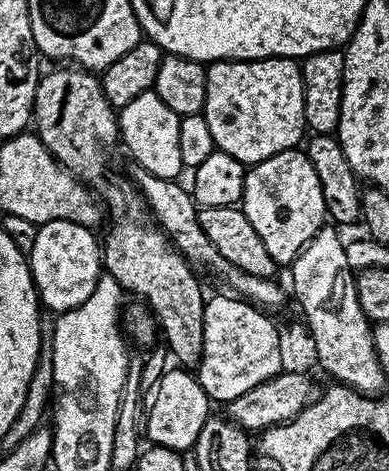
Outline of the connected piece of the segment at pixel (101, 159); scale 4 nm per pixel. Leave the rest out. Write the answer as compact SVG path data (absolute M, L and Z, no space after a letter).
M56 67L53 73L45 72L40 78L38 87L36 88L36 104L34 106L34 132L39 137L40 142L45 145L46 148L52 152L52 157L56 160L63 169L70 170L79 181L83 181L97 198L102 202L103 208L106 210L107 216L112 217L113 225L109 227L108 234L102 237L102 265L103 268L110 275L114 275L114 279L118 279L121 290L127 291L128 289L132 293L137 293L139 300L143 302L145 306L151 311L152 315L156 317L159 332L162 337L165 337L166 348L173 358L177 357L179 364L184 367L196 367L200 364L200 356L202 355L202 343L204 342L204 302L206 300L206 293L200 290L200 281L196 278L197 270L193 268L187 257L180 254L179 249L169 241L164 230L157 227L154 224L153 218L150 216L150 210L147 205L144 204L143 197L140 196L140 190L136 188L135 184L131 180L125 179L124 182L112 181L112 156L116 153L116 145L121 144L120 139L120 122L118 120L117 110L112 108L112 104L106 99L106 95L102 91L100 86L99 76L95 72L87 69L81 69L79 67Z

